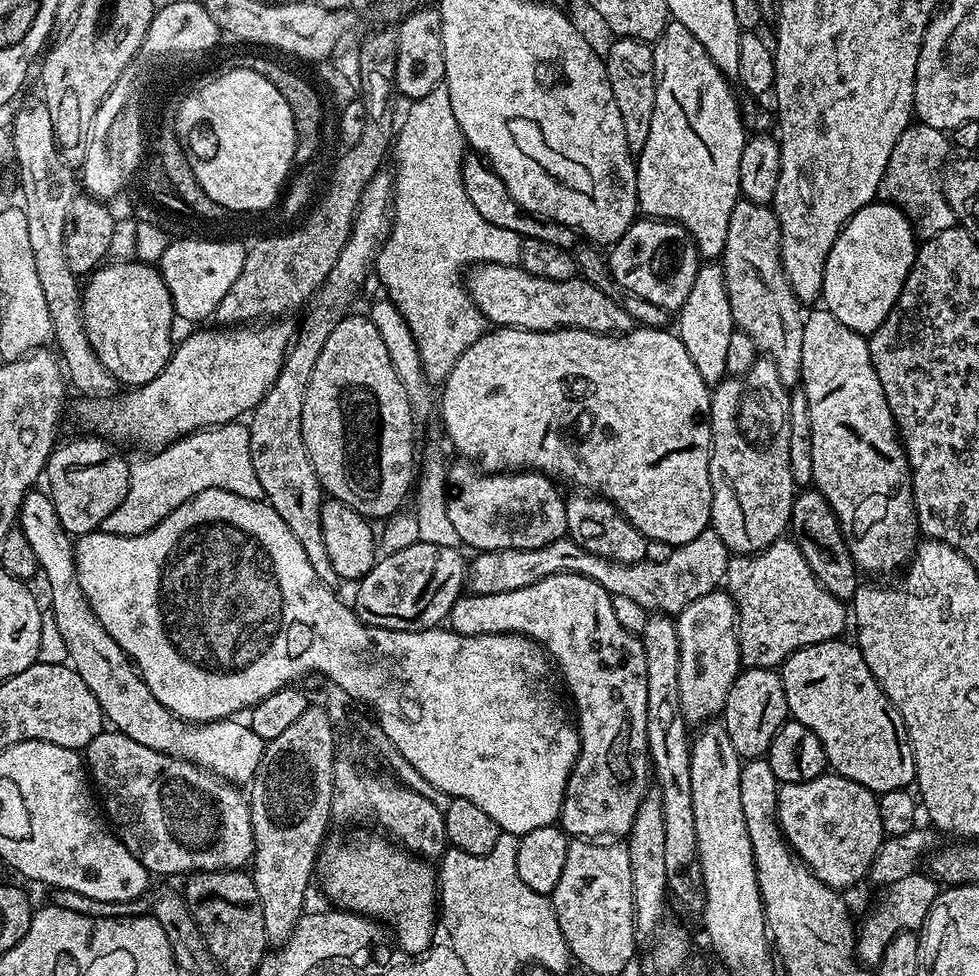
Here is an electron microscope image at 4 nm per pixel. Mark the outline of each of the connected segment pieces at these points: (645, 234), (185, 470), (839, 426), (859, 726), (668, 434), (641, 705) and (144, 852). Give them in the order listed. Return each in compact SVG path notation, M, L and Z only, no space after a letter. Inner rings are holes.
M640 218L632 223L626 234L611 245L606 259L613 280L646 302L667 310L679 310L686 302L686 294L690 294L702 263L700 251L683 226L673 220L655 218Z
M247 423L219 424L216 428L205 428L203 432L191 432L165 448L144 454L141 460L133 459L128 469L126 498L122 498L114 514L106 514L103 531L119 536L146 534L158 526L166 514L178 510L182 502L211 488L226 490L242 498L264 500L262 482L258 482L258 474L254 474L254 458L250 458Z
M826 310L820 312L808 312L804 318L804 329L802 330L802 370L800 378L802 387L806 394L806 402L810 406L810 434L812 435L812 453L814 454L814 478L812 484L823 494L826 502L834 510L834 514L840 523L840 529L844 535L844 541L848 547L849 554L854 558L857 569L861 573L867 572L892 572L896 567L907 565L911 561L917 547L918 525L916 523L916 507L912 497L912 471L908 468L908 455L904 453L904 446L900 443L900 434L896 430L896 423L890 414L890 406L882 394L882 382L878 382L878 374L870 362L870 350L868 341L863 335L850 326L842 326L834 314Z
M837 638L818 642L814 646L800 648L784 661L779 674L786 690L791 719L802 722L802 726L810 726L810 730L818 734L826 750L828 768L835 775L850 778L877 794L908 788L916 778L916 763L904 719L898 714L890 698L886 698L874 674L870 674L870 666L866 666L860 649L855 643L848 641L847 644L846 641L847 639Z
M493 327L484 333L474 346L470 346L458 358L454 370L444 380L442 391L438 396L438 412L444 419L442 432L450 443L456 447L457 457L471 462L477 469L488 474L503 474L509 470L531 470L542 472L553 481L581 484L581 489L602 496L626 517L631 524L649 540L670 542L679 546L698 538L709 527L712 518L712 487L710 486L710 454L712 453L712 392L710 386L698 374L694 362L690 362L690 354L686 354L686 346L675 331L663 328L633 327L631 332L623 334L605 334L591 332L581 328L559 328L553 332L535 332L521 328ZM584 415L588 424L580 428L580 445L576 448L576 440L572 436L564 436L564 424L572 428L576 419Z
M563 572L542 578L537 584L522 586L522 590L506 590L506 594L461 595L454 602L446 624L460 636L499 632L526 636L544 649L555 667L556 664L560 667L559 679L562 684L564 679L572 695L570 704L580 730L580 753L566 786L559 827L572 838L627 837L654 776L646 738L646 650L642 650L639 636L622 630L607 590L582 574Z
M115 730L99 732L88 743L86 768L111 827L126 850L142 862L149 874L180 876L183 872L220 872L223 868L240 868L243 864L245 867L251 861L249 803L247 795L237 785L199 768L197 764L150 750L150 746L142 746L134 742L134 738L126 738L126 734Z

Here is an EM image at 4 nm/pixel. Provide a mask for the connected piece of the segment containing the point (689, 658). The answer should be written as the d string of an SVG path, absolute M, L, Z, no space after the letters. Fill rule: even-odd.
M717 590L706 594L702 598L698 598L694 602L690 602L690 606L686 606L678 613L675 621L676 629L678 630L678 702L682 706L685 723L689 726L700 726L705 722L711 721L713 718L719 717L723 713L726 694L730 694L730 686L734 686L736 675L742 670L740 663L740 643L738 642L738 634L736 633L736 602L728 595L727 591Z

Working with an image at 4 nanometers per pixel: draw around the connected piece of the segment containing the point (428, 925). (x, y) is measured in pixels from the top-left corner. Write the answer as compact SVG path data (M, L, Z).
M380 836L360 840L356 848L352 844L325 843L318 857L320 884L325 894L337 904L337 909L356 912L392 928L400 923L399 939L406 954L427 952L434 943L432 931L438 928L433 865L397 846L391 839Z

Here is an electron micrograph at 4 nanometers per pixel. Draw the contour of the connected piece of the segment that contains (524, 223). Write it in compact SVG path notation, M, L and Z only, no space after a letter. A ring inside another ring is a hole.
M465 155L462 166L462 184L466 190L466 198L474 205L474 210L486 218L486 222L494 222L494 226L502 226L502 230L514 230L521 238L542 238L542 242L551 242L554 246L562 246L569 250L578 244L578 233L570 226L557 224L555 220L546 220L542 216L535 216L528 212L506 190L502 178L479 155ZM577 240L577 241L576 241Z

